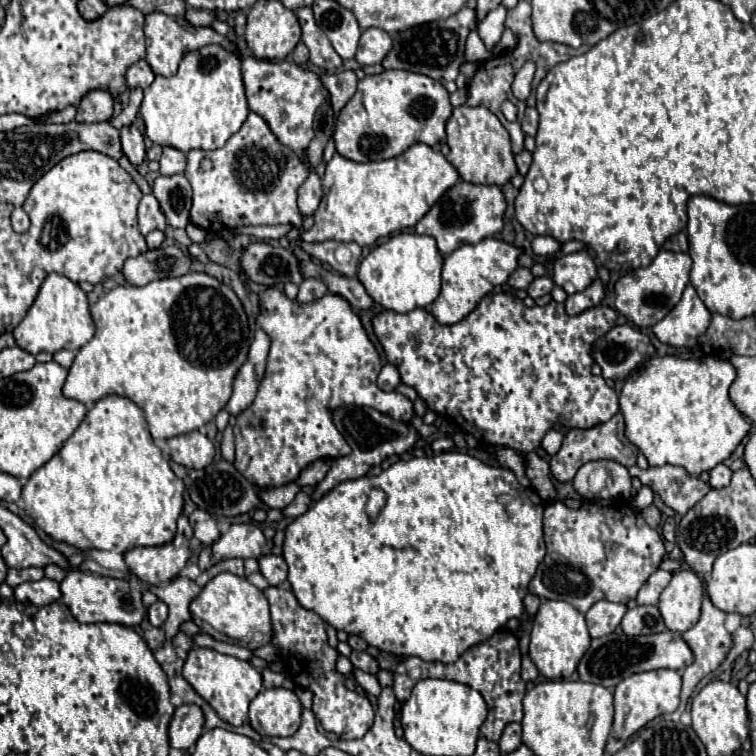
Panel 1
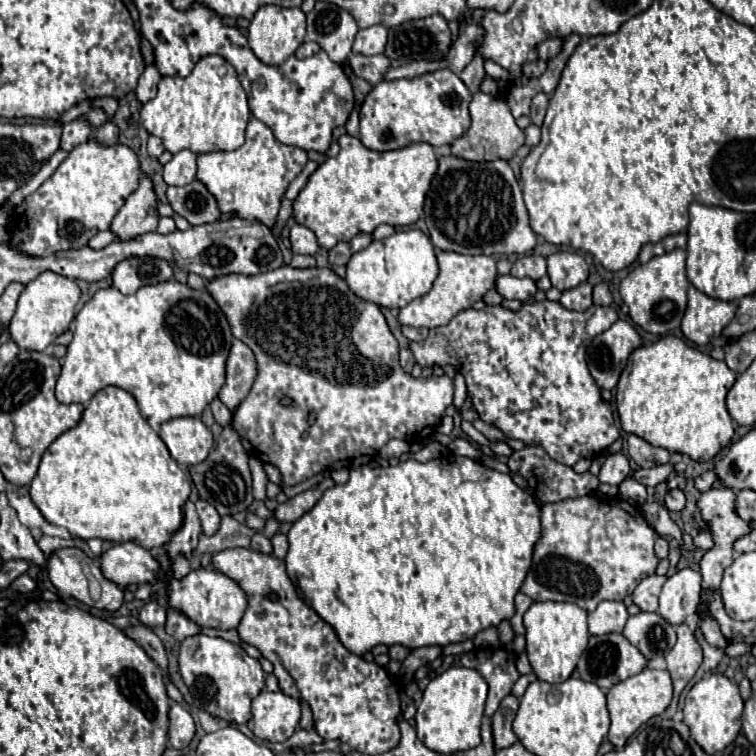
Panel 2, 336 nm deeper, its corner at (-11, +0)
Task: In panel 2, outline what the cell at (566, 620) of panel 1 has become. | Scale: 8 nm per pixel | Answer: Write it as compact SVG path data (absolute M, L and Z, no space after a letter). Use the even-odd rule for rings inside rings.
M559 601L533 603L525 613L525 629L527 629L527 655L533 673L547 683L563 683L565 679L569 679L589 641L587 613L579 609L579 605L575 603L559 603Z

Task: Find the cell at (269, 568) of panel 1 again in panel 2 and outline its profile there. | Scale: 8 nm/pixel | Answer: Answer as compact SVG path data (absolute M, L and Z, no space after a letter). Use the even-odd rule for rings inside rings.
M255 533L255 535L253 535L253 539L251 539L251 549L253 549L253 551L259 551L259 553L265 553L265 555L271 555L271 553L273 553L271 541L269 541L263 533Z

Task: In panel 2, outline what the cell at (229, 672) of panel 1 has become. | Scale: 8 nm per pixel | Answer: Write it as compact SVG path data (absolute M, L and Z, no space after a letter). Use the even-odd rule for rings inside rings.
M203 633L181 641L179 671L197 709L237 725L251 719L251 701L265 689L265 673L257 659L249 657L235 643L221 637L207 637Z

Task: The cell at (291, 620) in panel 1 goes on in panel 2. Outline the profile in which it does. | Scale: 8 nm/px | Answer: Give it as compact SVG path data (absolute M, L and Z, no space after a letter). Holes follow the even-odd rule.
M225 549L213 555L213 565L217 571L237 581L247 593L249 607L237 627L241 641L257 647L263 653L263 657L267 657L273 663L275 667L273 673L277 675L283 693L291 695L293 699L305 699L311 705L315 731L325 741L339 739L349 749L369 755L385 753L399 743L401 735L399 735L397 715L401 711L401 703L399 703L399 691L395 679L389 677L387 683L387 671L383 667L379 667L377 663L367 663L363 657L343 647L333 627L325 623L309 605L305 605L299 599L297 589L285 571L283 559L277 559L273 555L263 555L253 549Z

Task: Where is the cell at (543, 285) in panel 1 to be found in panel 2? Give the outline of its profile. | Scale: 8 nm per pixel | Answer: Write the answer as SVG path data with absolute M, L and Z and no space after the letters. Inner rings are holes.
M499 275L497 277L497 291L505 297L505 299L519 299L519 301L529 301L531 297L535 297L537 293L537 285L531 279L519 279L513 275Z

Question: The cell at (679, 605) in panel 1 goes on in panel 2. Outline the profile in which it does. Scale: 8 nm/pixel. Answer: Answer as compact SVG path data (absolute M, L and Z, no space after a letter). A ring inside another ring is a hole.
M689 567L671 575L659 595L657 613L665 621L671 621L671 625L681 625L687 615L697 611L701 599L701 581L699 571Z

